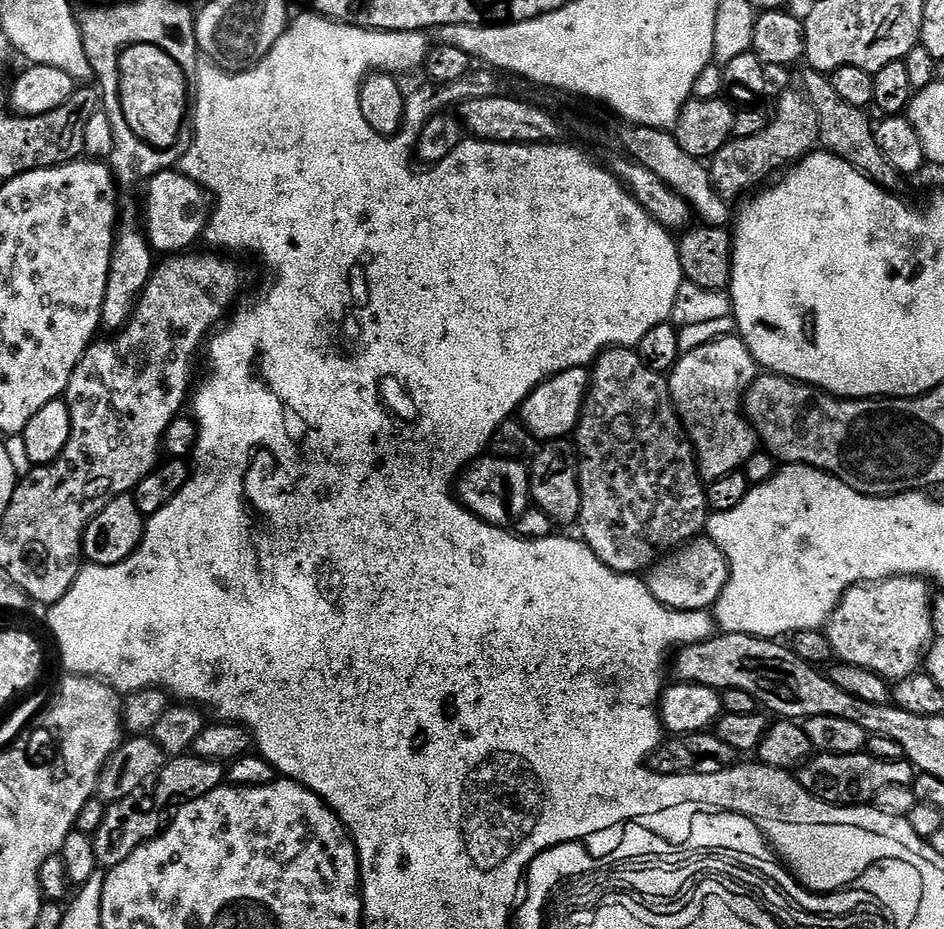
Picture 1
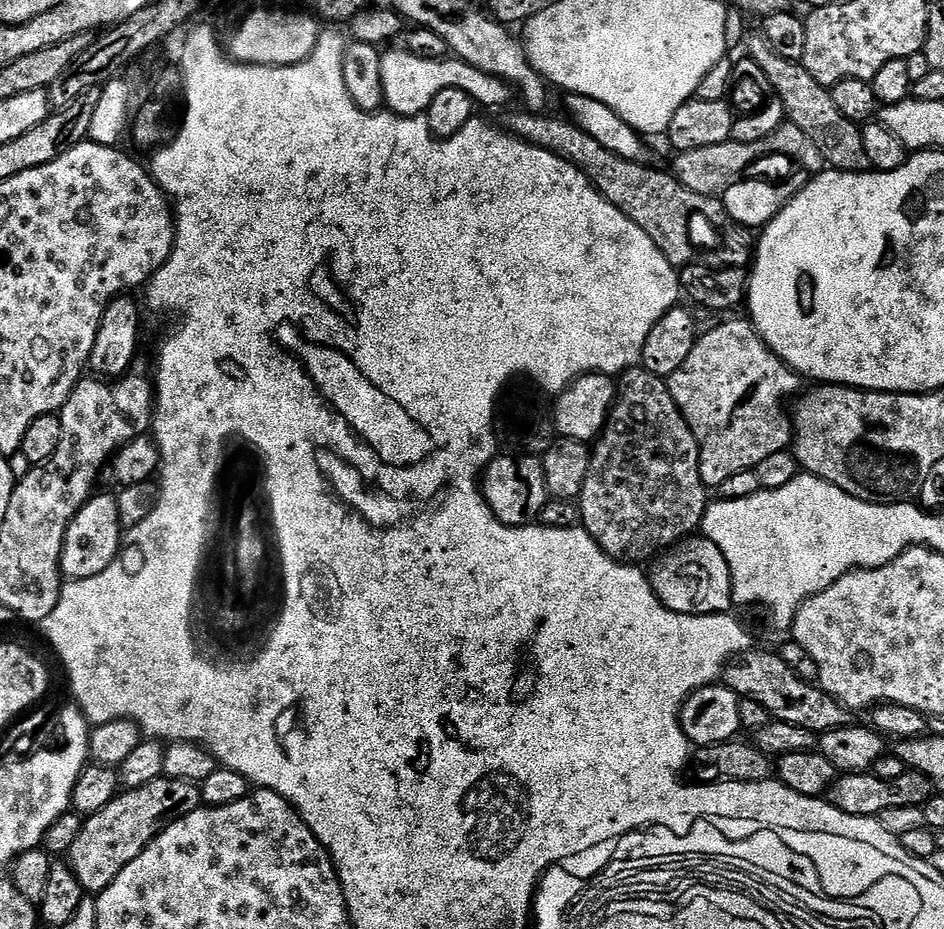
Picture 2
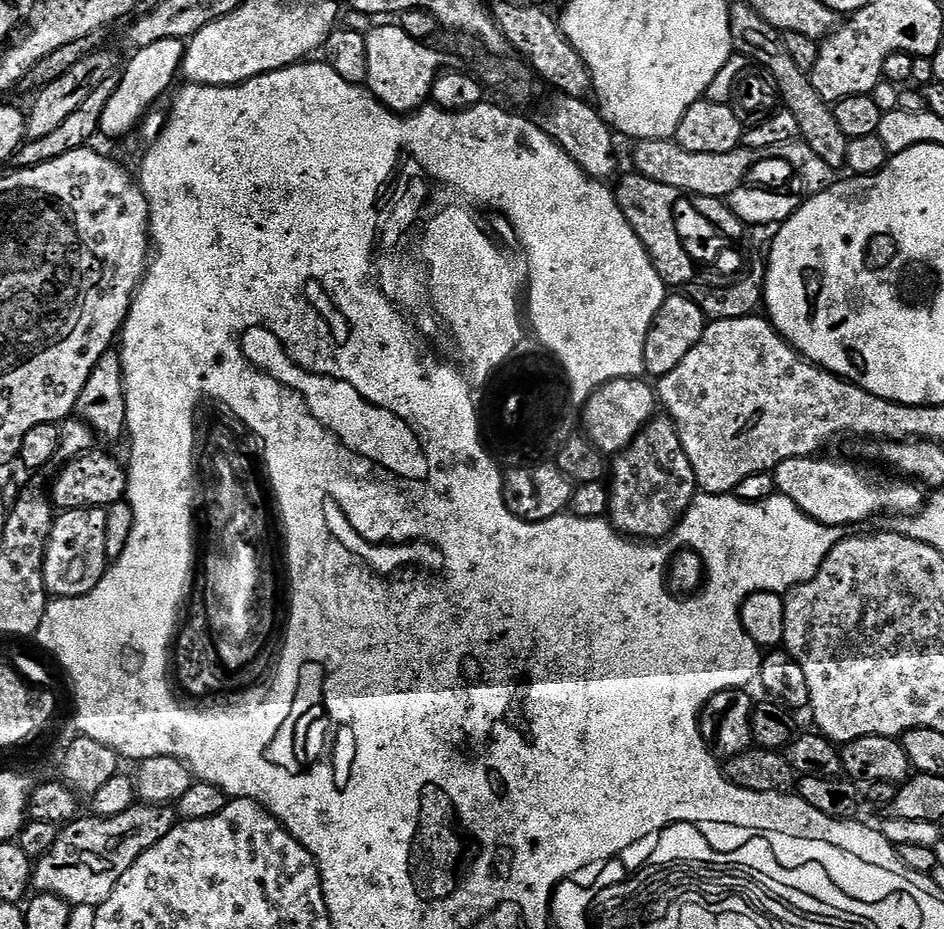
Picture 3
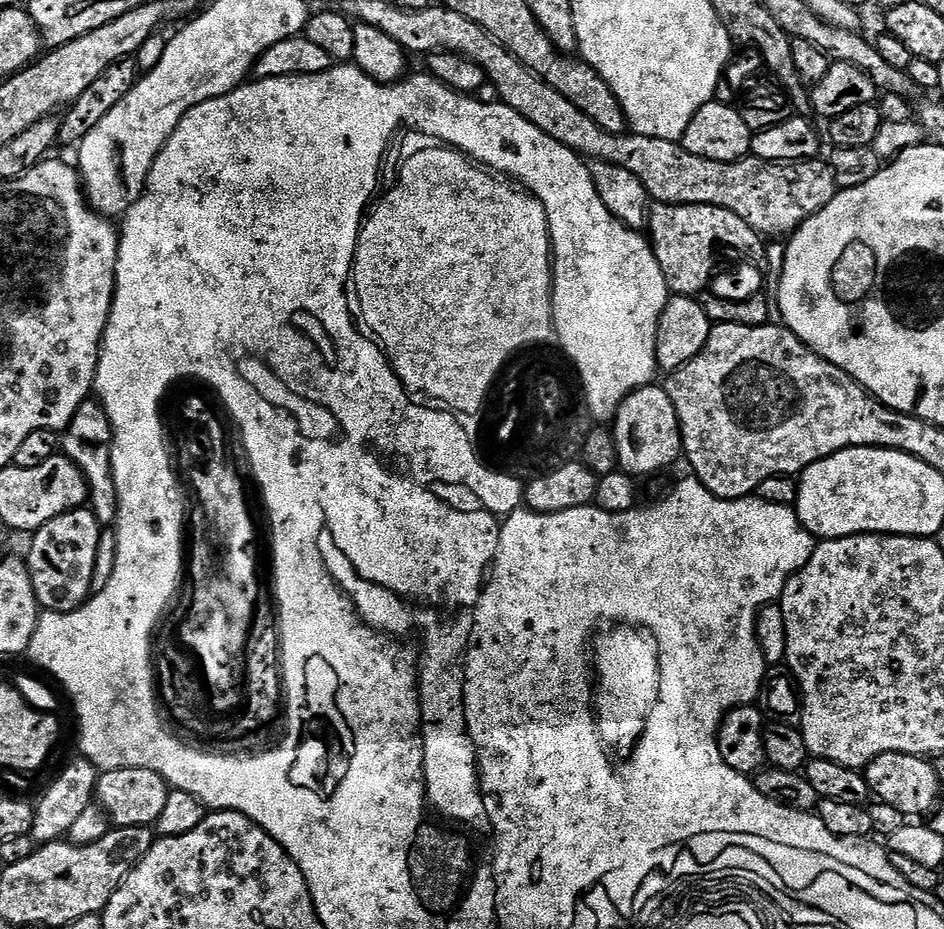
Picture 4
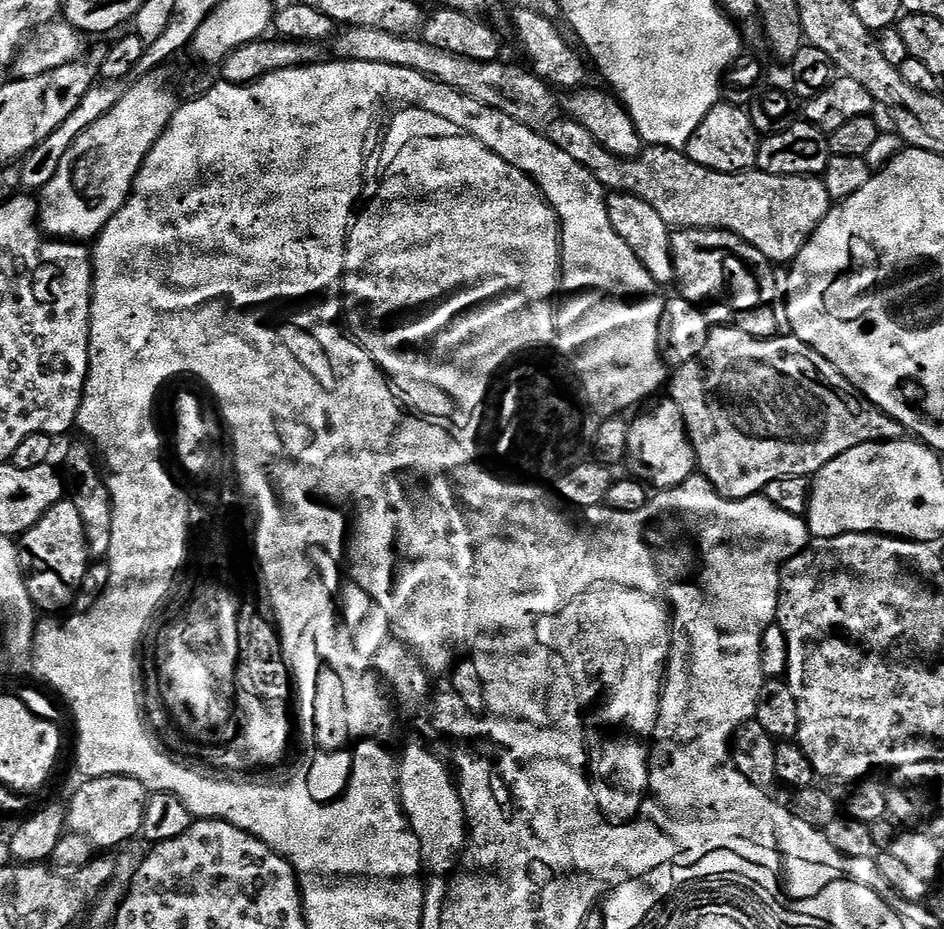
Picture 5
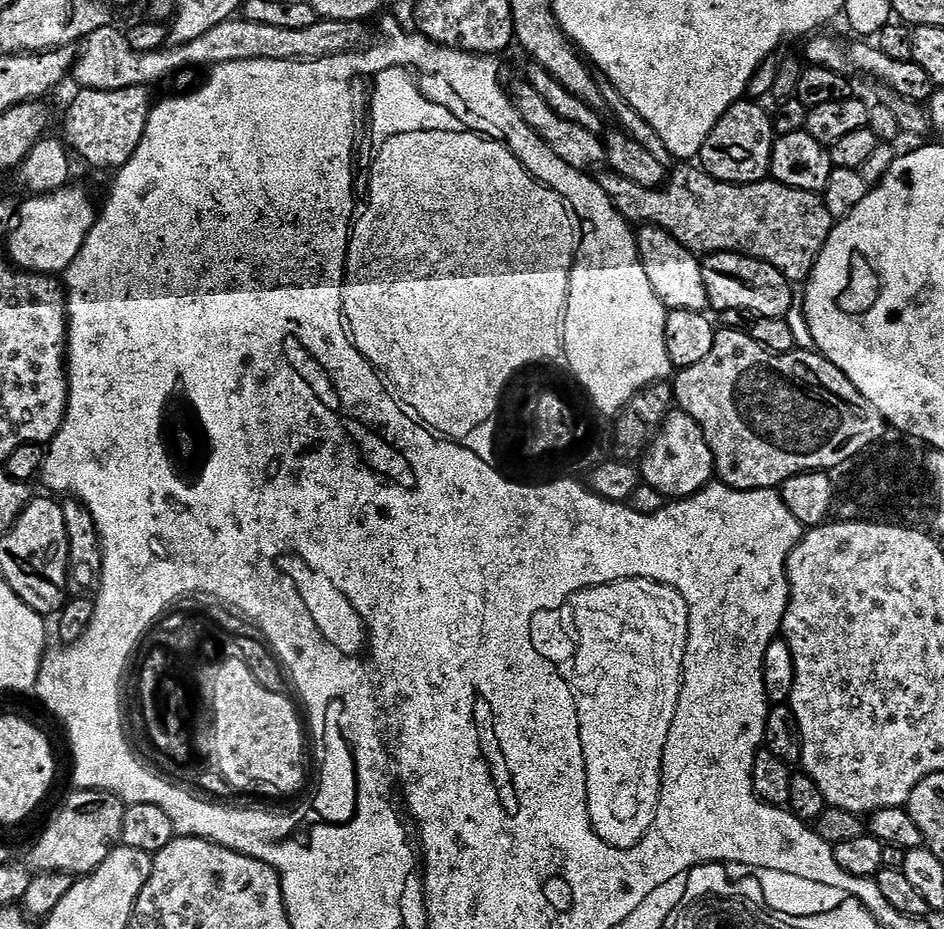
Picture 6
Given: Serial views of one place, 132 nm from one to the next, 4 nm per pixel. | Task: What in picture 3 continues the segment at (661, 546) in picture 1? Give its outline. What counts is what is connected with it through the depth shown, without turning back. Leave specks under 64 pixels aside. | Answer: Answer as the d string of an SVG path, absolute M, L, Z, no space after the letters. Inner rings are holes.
M667 415L652 419L632 439L632 445L611 461L608 516L612 527L629 538L660 542L671 537L697 495L694 466L690 466L690 458L682 450L682 438L678 438L675 422Z

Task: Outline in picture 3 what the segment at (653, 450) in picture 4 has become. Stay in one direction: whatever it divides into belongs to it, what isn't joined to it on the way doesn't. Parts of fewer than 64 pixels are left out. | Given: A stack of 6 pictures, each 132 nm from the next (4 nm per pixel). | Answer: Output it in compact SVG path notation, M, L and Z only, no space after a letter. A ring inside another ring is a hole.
M622 378L606 382L586 402L582 413L582 432L605 457L615 458L632 445L632 439L647 426L658 412L655 387L644 378Z

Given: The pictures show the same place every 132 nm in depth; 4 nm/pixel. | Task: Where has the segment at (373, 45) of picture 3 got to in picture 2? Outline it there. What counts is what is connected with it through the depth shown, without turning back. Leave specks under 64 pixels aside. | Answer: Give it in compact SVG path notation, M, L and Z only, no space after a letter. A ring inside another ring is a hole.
M398 47L381 53L380 61L384 102L393 115L423 115L433 104L435 95L441 90L458 89L470 94L479 107L500 108L515 99L516 92L512 85L497 76L488 75L464 60L453 56L446 59L417 58L407 49Z

